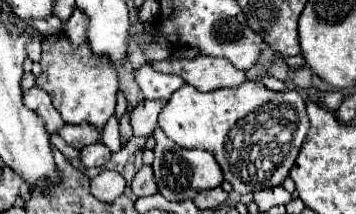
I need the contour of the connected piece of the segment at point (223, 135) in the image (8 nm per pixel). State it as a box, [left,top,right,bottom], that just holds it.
[160,81,310,195]

